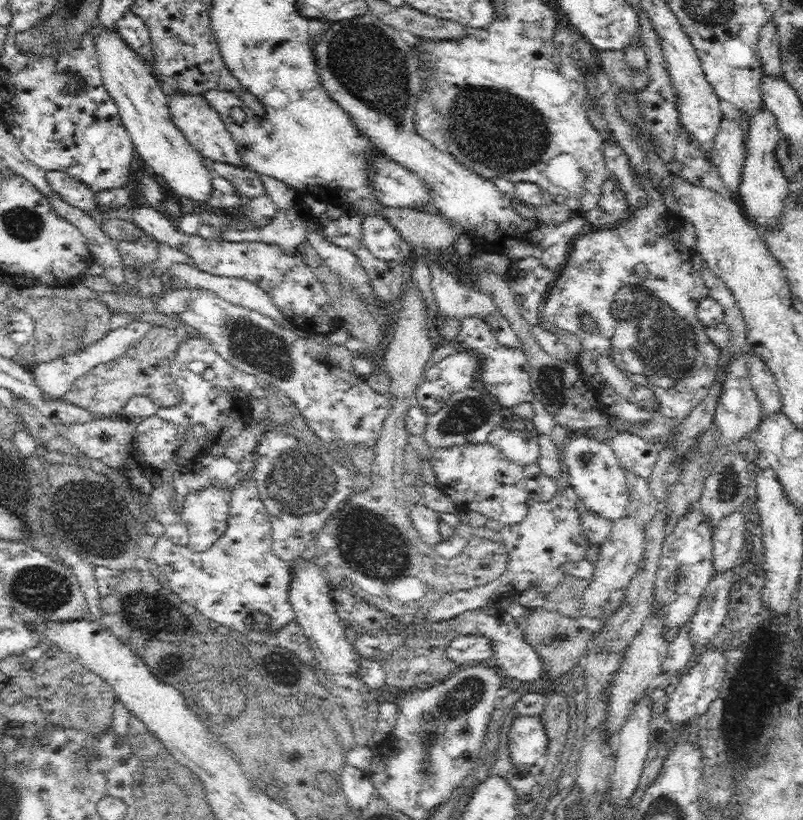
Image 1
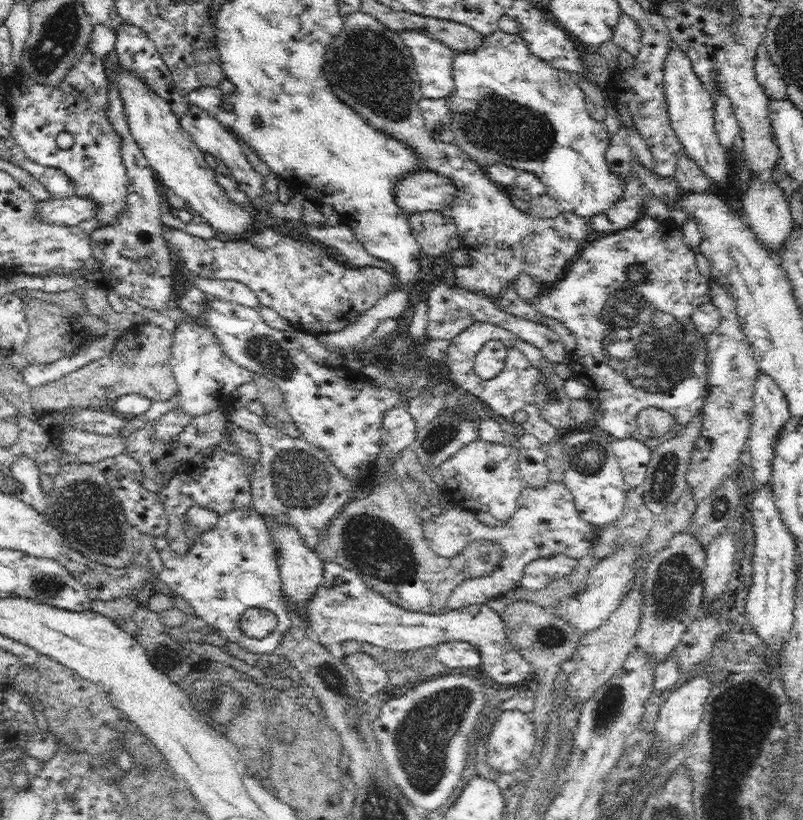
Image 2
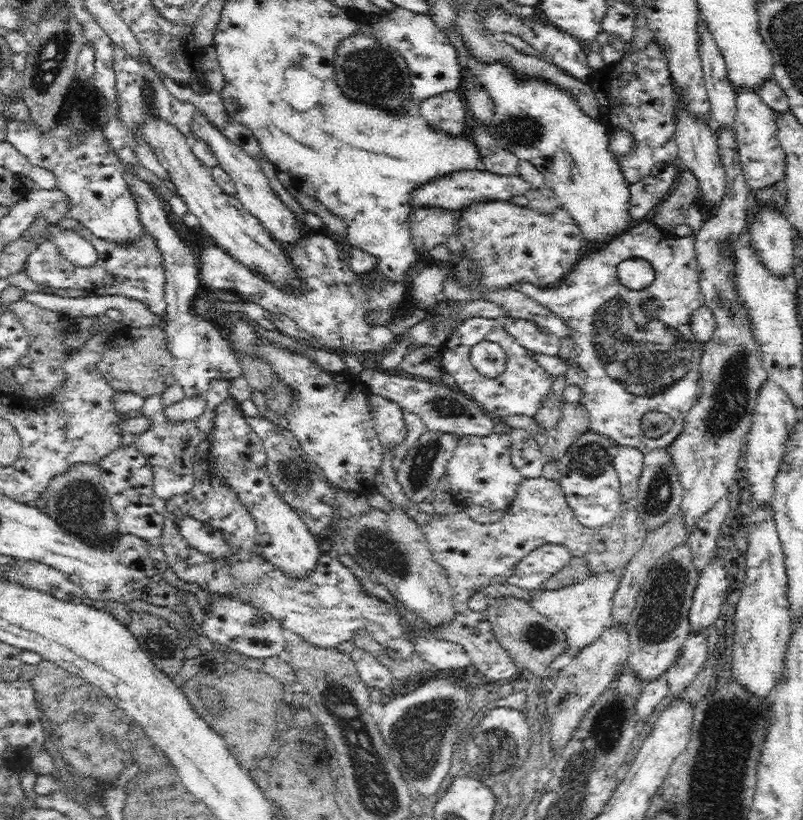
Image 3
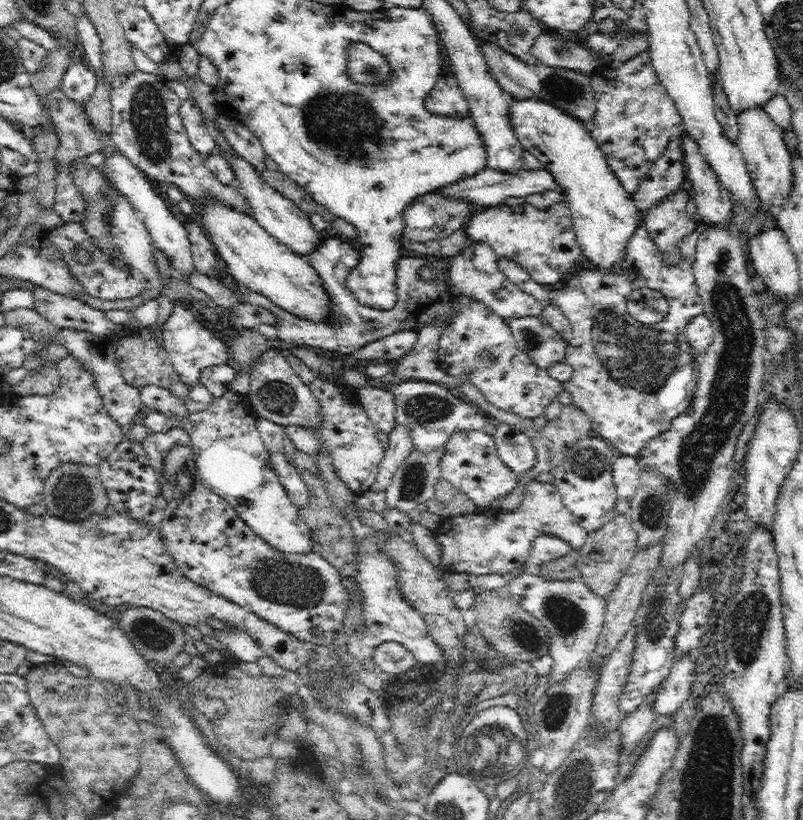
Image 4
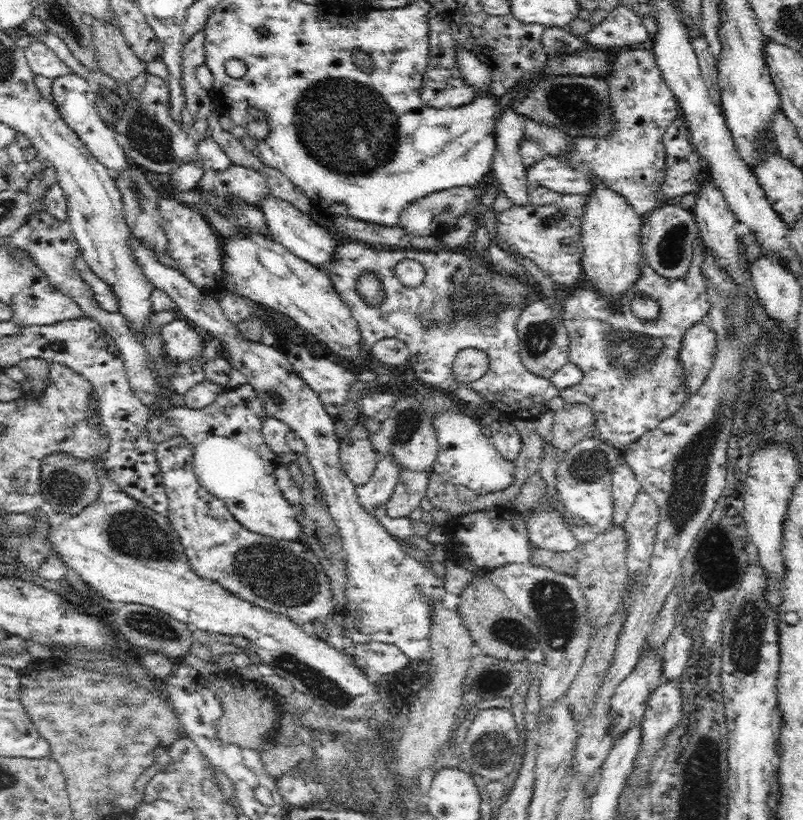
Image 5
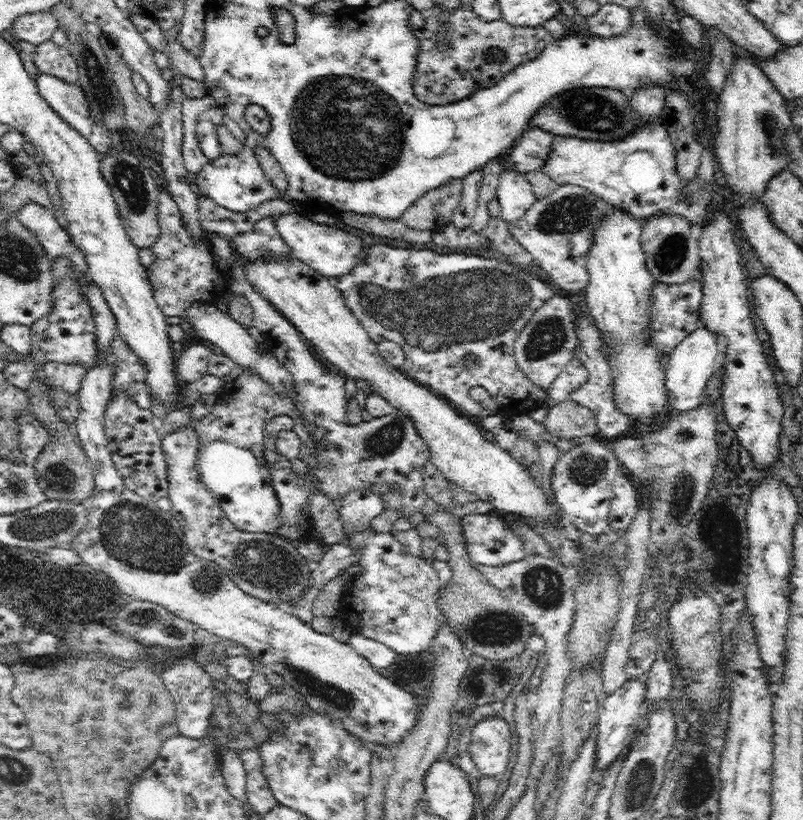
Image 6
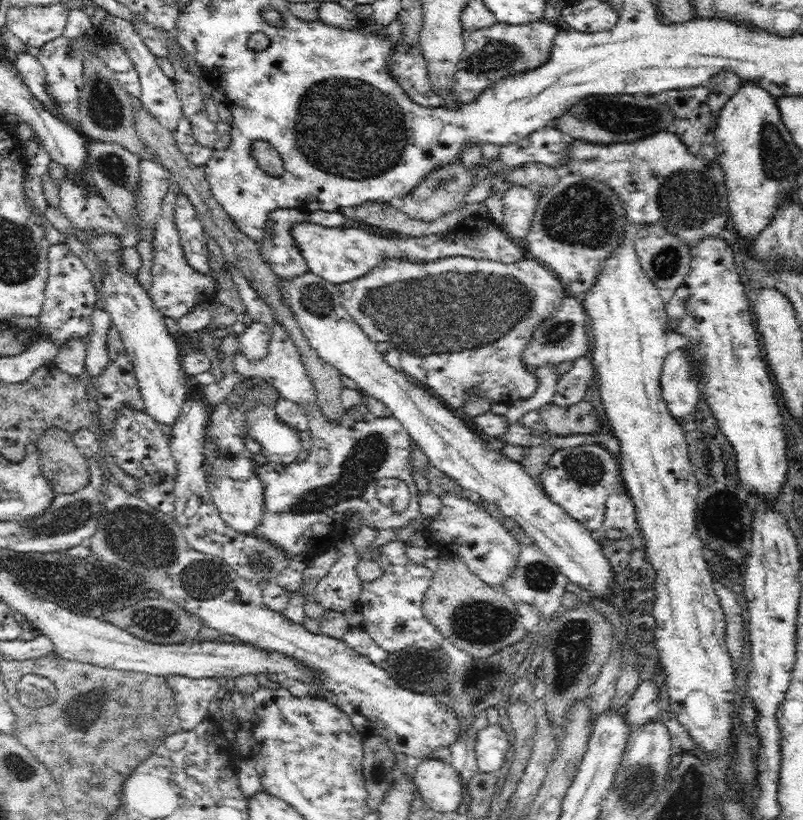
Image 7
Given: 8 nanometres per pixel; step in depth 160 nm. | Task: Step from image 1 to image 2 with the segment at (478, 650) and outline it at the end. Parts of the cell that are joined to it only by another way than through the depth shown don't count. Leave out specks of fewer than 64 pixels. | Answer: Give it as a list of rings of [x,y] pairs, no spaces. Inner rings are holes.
[[[464,641],[438,644],[434,648],[434,658],[448,668],[475,668],[481,664],[478,649]]]

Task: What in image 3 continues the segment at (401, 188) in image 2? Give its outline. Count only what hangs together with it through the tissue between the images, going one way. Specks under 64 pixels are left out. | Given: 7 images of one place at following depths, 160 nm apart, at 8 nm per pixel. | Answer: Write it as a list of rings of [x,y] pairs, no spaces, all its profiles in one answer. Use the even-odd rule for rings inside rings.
[[[462,169],[452,174],[446,174],[429,180],[425,185],[419,186],[411,194],[411,205],[418,207],[438,207],[452,212],[458,212],[474,206],[478,202],[510,202],[514,195],[528,195],[533,193],[529,182],[526,182],[519,174],[504,176],[494,174],[485,169]]]

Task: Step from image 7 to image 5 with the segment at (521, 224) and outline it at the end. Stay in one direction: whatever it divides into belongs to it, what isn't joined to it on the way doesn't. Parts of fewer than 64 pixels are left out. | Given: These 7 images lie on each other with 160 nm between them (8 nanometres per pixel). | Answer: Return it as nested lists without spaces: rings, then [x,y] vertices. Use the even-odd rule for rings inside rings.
[[[506,107],[496,121],[496,150],[491,173],[496,177],[500,189],[514,206],[530,203],[527,168],[522,162],[518,140],[523,140],[525,129],[522,121],[525,116],[516,113],[512,107]]]

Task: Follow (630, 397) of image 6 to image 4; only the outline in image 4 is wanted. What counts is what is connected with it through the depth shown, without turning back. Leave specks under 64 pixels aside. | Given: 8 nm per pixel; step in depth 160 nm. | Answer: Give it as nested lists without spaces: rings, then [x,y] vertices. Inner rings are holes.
[[[536,98],[514,99],[510,122],[522,148],[540,160],[541,166],[554,177],[561,188],[560,191],[568,202],[577,243],[582,247],[583,254],[589,258],[594,268],[613,269],[618,266],[626,256],[625,248],[630,235],[634,234],[634,230],[638,228],[639,211],[636,209],[633,195],[628,194],[622,183],[618,182],[602,149],[590,135],[590,130],[584,123],[570,117],[554,103]]]

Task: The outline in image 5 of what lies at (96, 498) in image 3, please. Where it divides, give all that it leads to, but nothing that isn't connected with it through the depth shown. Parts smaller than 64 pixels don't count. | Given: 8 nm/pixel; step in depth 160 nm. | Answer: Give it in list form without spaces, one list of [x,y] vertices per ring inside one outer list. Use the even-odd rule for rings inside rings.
[[[65,452],[48,454],[46,457],[41,463],[40,488],[43,500],[51,504],[54,512],[62,513],[69,518],[80,514],[88,504],[96,502],[101,486],[97,479],[95,462],[83,460]]]

